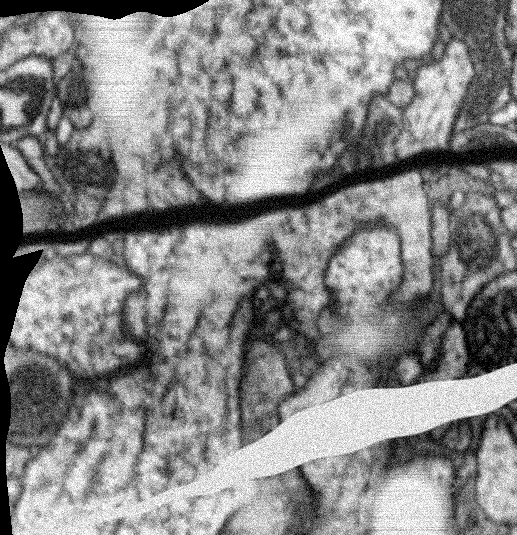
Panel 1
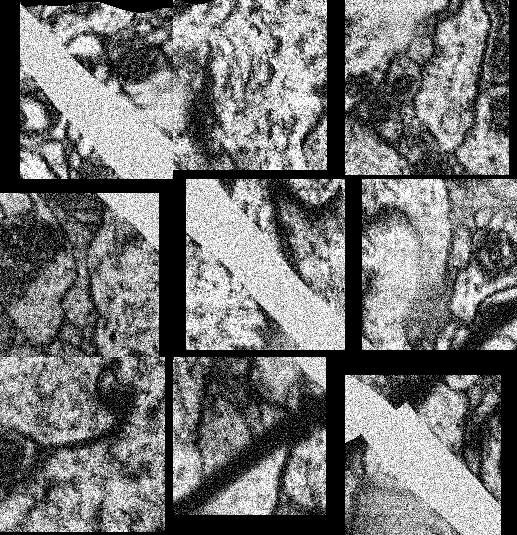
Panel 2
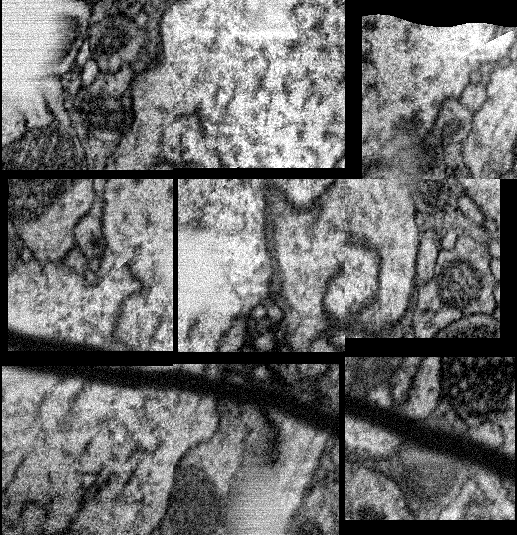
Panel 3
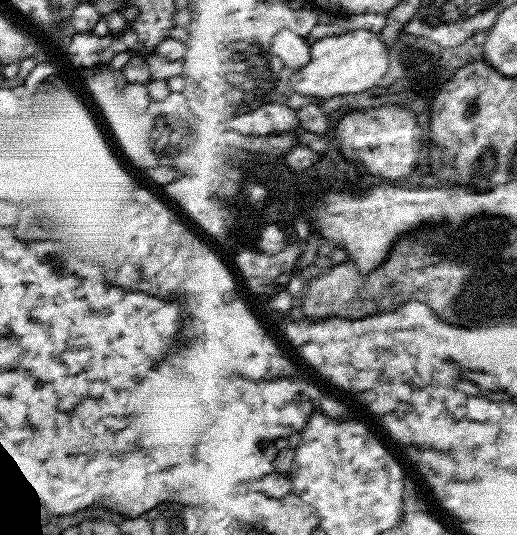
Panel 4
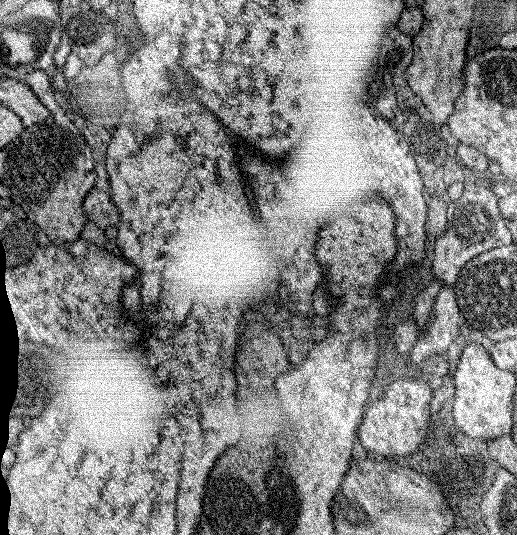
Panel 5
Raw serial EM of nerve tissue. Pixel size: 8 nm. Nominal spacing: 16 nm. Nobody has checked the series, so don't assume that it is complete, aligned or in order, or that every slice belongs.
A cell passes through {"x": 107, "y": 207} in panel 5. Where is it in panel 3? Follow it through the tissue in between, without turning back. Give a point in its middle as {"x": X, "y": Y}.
{"x": 88, "y": 234}

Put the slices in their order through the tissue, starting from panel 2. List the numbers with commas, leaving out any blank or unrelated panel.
2, 5, 1, 3, 4

